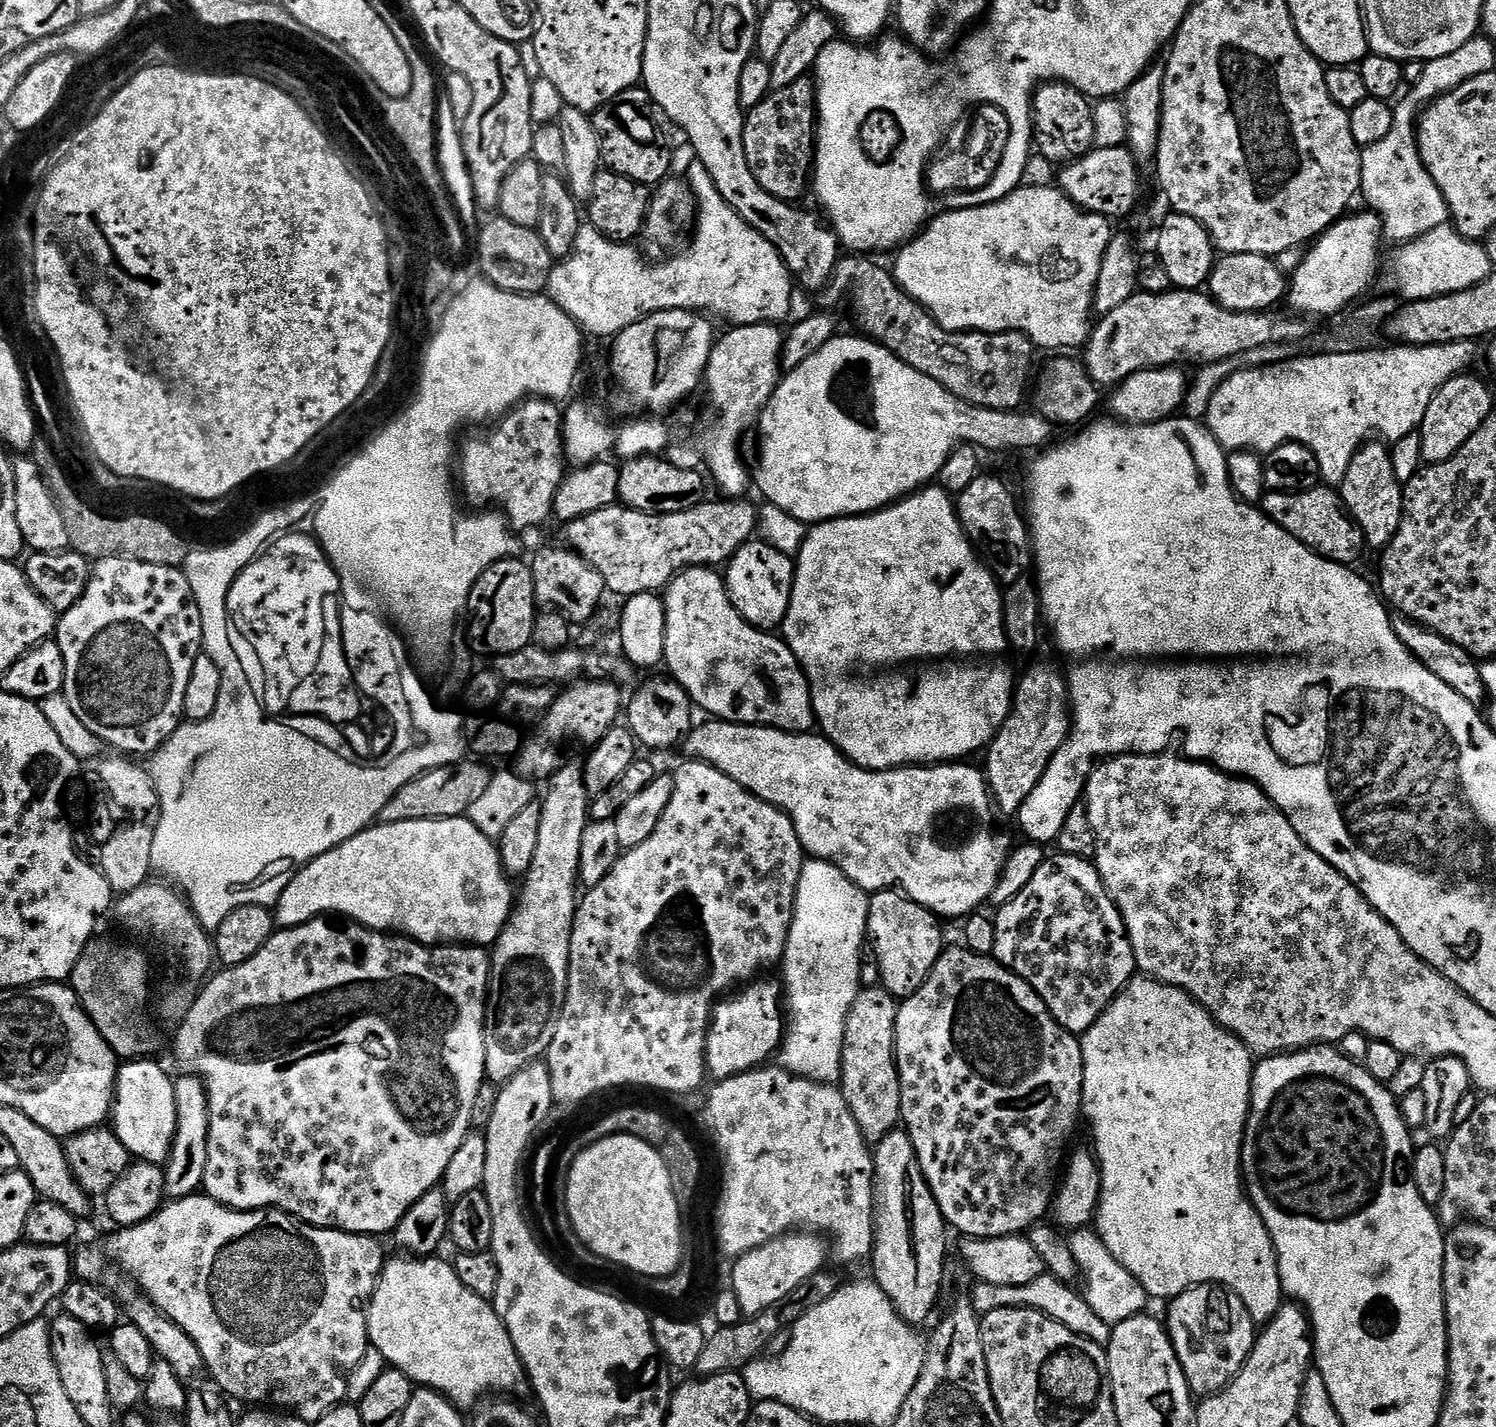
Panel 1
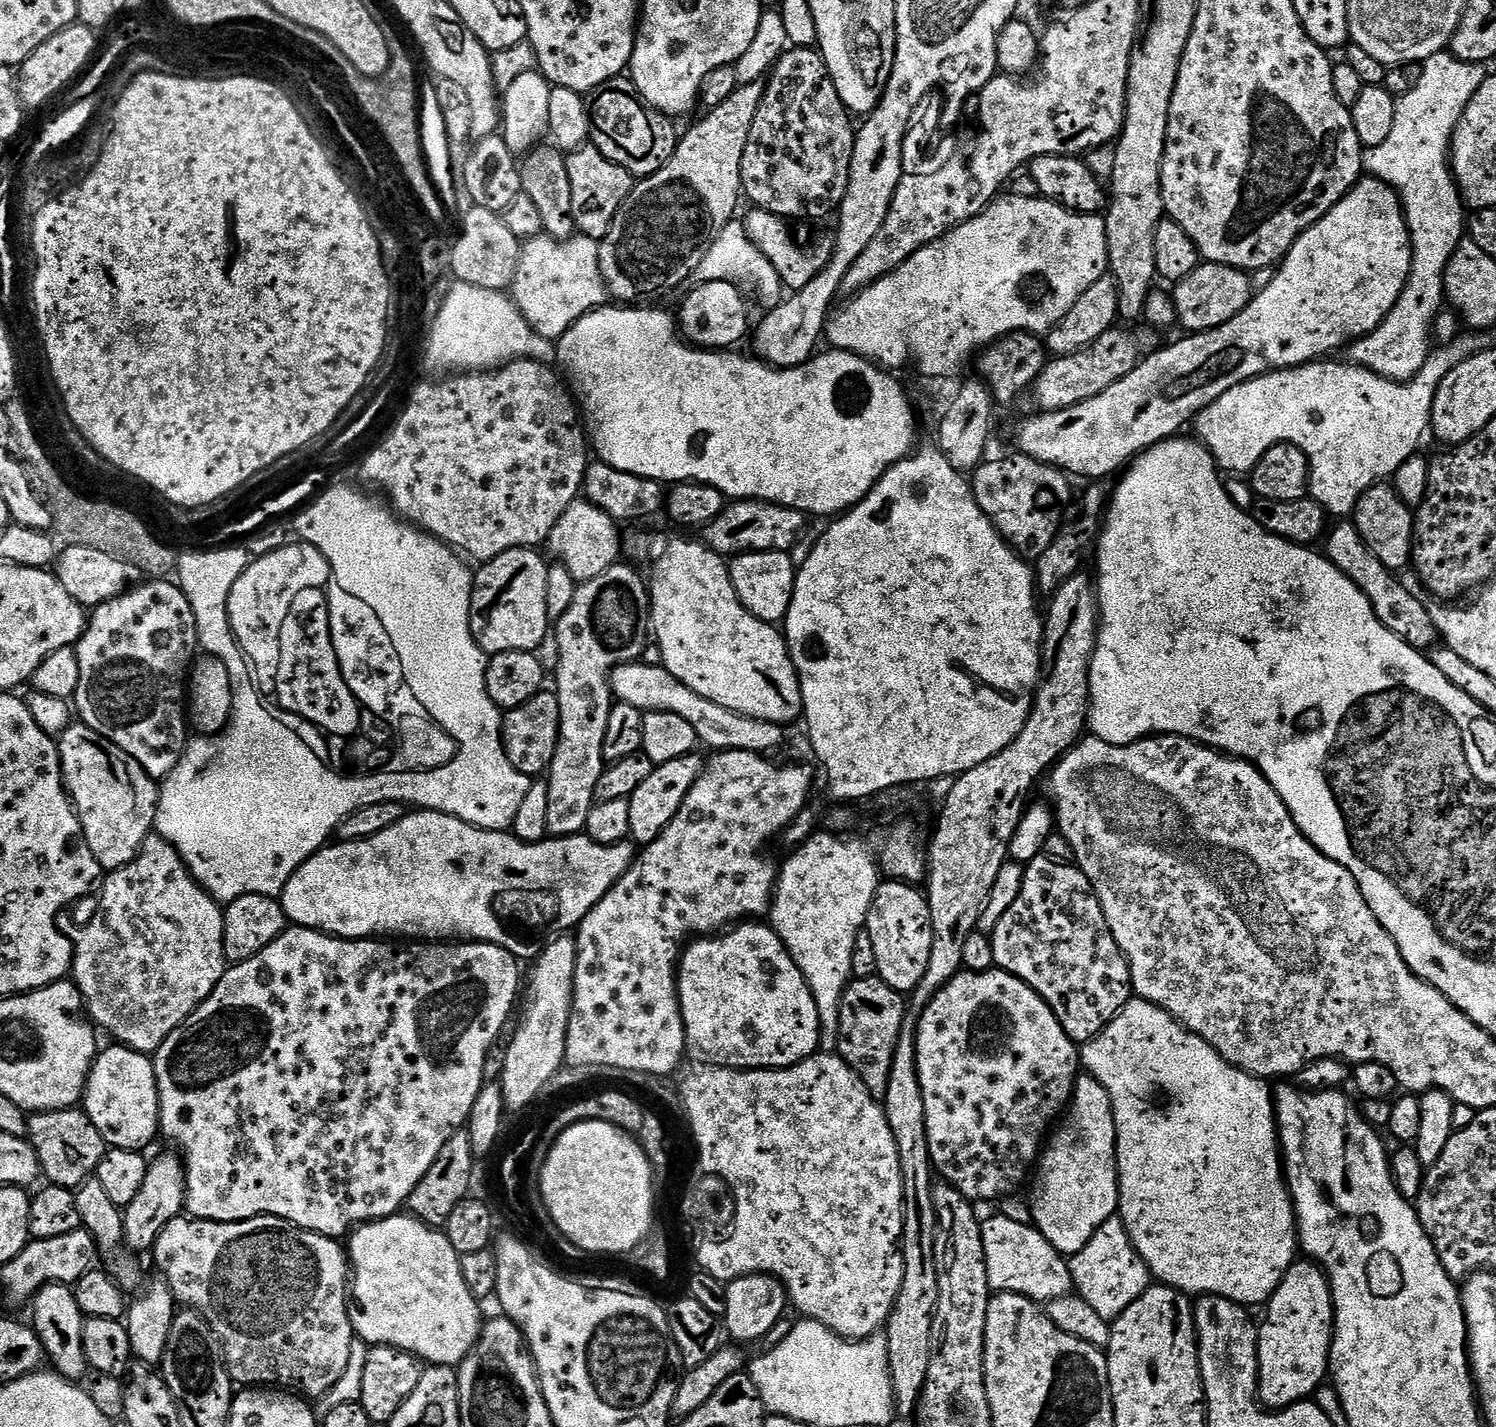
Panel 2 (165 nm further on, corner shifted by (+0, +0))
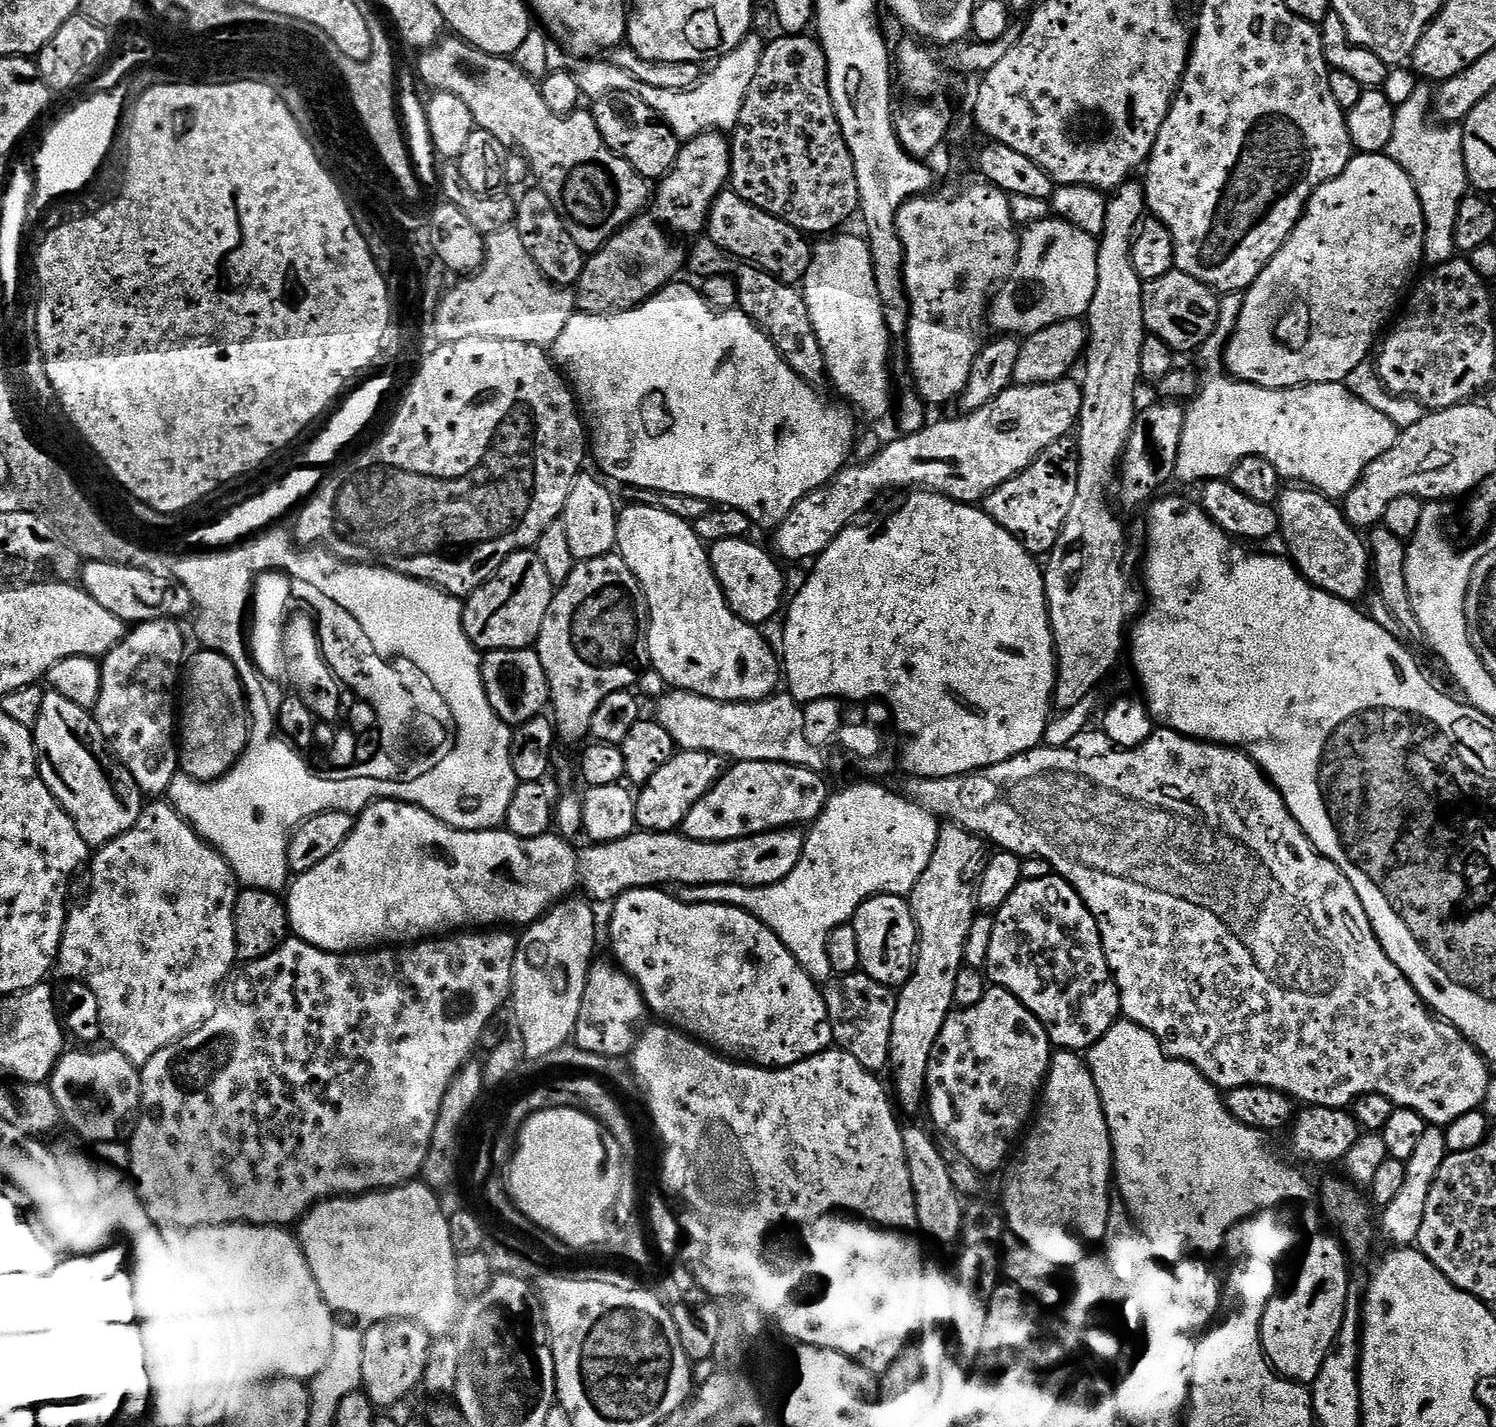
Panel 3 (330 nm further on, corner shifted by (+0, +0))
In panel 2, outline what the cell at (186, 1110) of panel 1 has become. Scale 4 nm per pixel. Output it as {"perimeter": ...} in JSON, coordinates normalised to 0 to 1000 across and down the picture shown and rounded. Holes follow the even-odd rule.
{"perimeter":[[[120,809],[107,810],[99,816],[98,828],[95,828],[95,834],[92,834],[90,842],[82,847],[83,871],[88,877],[96,879],[96,877],[104,875],[106,865],[111,862],[111,859],[116,853],[121,851],[124,847],[126,829],[123,822],[123,814]]]}

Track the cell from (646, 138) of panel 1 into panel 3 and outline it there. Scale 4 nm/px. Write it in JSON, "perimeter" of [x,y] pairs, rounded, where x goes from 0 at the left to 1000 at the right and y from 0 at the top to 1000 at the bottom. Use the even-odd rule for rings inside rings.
{"perimeter":[[[410,64],[400,68],[396,73],[398,74],[395,74],[394,78],[398,83],[398,88],[405,102],[408,102],[408,105],[410,105],[416,111],[418,111],[418,114],[424,116],[427,123],[434,128],[439,128],[449,120],[456,100],[448,88],[436,76],[432,74],[432,71],[429,71],[428,67],[422,64]]]}

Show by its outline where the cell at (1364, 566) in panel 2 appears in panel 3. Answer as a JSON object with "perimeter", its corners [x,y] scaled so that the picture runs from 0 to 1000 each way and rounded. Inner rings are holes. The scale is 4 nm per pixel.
{"perimeter":[[[861,341],[856,344],[854,351],[856,373],[861,381],[863,392],[880,411],[902,422],[908,418],[916,409],[916,396],[918,390],[916,381],[910,376],[910,371],[904,368],[898,357],[891,348],[880,345],[876,341]]]}

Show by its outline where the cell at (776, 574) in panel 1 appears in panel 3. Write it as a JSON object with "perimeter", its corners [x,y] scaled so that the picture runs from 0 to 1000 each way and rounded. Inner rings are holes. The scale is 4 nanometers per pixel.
{"perimeter":[[[503,377],[480,378],[475,382],[475,389],[476,395],[479,397],[479,404],[482,406],[491,425],[499,434],[509,436],[508,434],[513,434],[515,432],[520,431],[521,429],[522,431],[525,423],[525,419],[524,422],[525,402],[524,402],[521,399],[522,393],[513,383],[511,385],[509,382],[505,381],[504,379],[505,378]]]}

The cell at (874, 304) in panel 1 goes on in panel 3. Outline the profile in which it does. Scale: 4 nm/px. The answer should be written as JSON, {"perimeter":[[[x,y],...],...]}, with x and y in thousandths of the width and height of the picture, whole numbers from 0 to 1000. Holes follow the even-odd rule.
{"perimeter":[[[484,133],[479,138],[475,146],[472,163],[481,174],[483,174],[490,180],[495,179],[492,181],[495,183],[505,184],[507,183],[507,179],[511,179],[517,185],[514,186],[519,189],[525,188],[527,191],[538,193],[542,189],[543,175],[539,170],[540,168],[538,163],[532,160],[528,156],[508,146],[507,144],[497,141],[490,133]]]}

